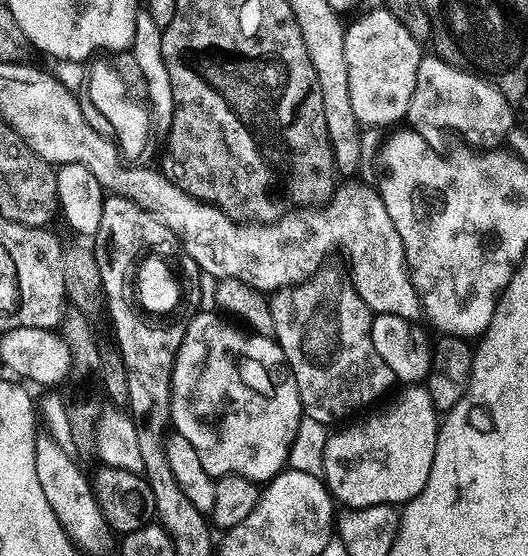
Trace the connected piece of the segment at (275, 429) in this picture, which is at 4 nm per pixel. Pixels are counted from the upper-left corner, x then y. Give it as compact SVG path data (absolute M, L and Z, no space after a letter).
M198 311L190 318L184 339L174 354L170 419L176 432L192 443L210 477L217 479L235 473L249 481L265 483L287 468L292 439L296 439L296 427L304 416L302 400L296 391L290 364L277 340L270 335L243 331L237 324L221 319L226 320L214 311Z

